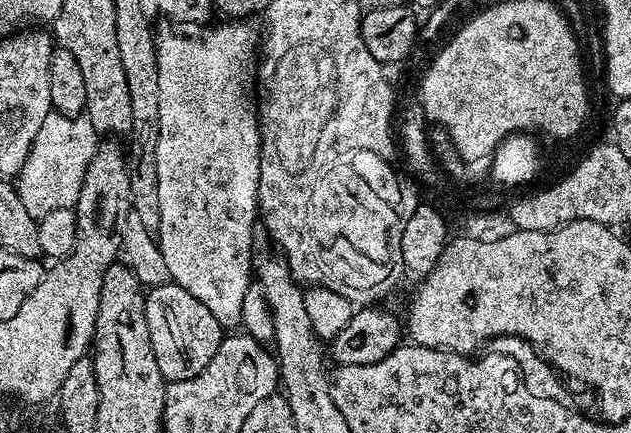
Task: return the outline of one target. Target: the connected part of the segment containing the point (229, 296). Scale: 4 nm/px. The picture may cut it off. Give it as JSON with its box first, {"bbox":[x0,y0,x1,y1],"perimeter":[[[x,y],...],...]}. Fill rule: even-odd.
{"bbox":[155,21,261,329],"perimeter":[[[223,21],[212,31],[207,31],[203,39],[190,39],[187,35],[162,35],[157,39],[157,82],[161,89],[161,109],[159,110],[159,132],[155,142],[155,160],[157,161],[157,201],[161,221],[157,238],[161,257],[165,257],[165,265],[171,274],[170,282],[181,285],[217,321],[224,329],[235,329],[242,324],[241,309],[247,296],[247,291],[253,286],[253,258],[251,246],[255,243],[255,223],[257,227],[257,210],[259,207],[259,170],[261,169],[261,137],[259,131],[259,112],[257,110],[257,52],[261,47],[260,32],[255,32],[251,21]]]}

